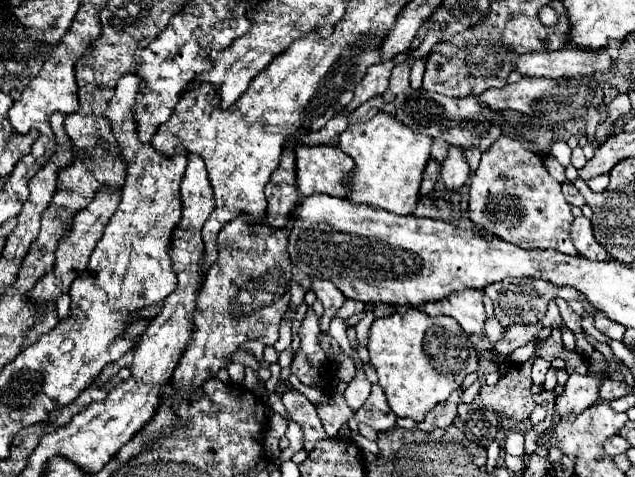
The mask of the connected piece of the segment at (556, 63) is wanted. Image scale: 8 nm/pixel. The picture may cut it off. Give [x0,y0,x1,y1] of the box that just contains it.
[515,50,613,78]

